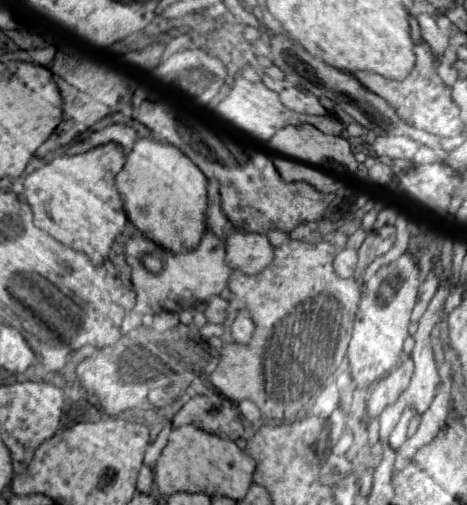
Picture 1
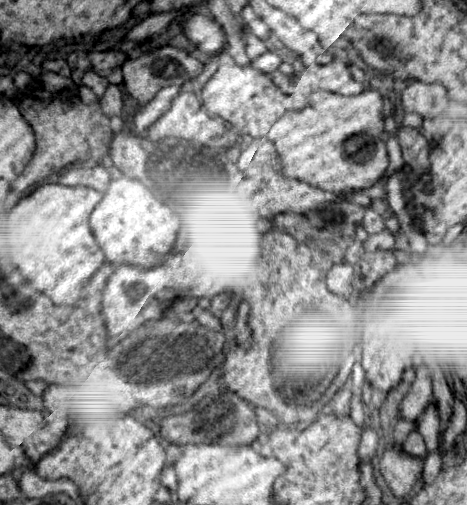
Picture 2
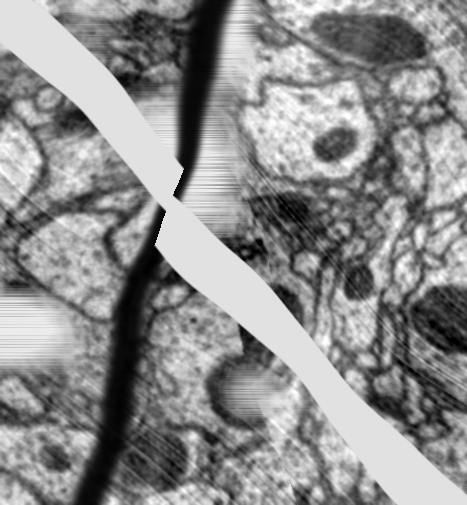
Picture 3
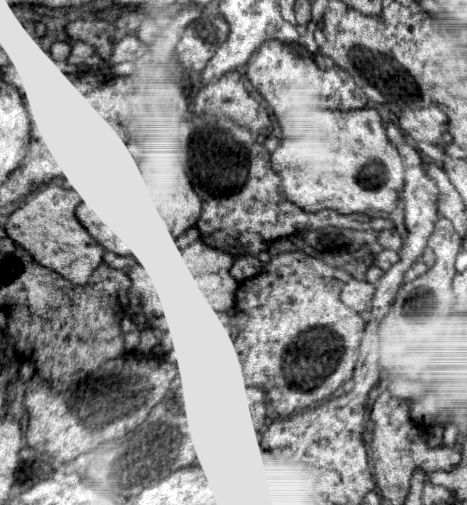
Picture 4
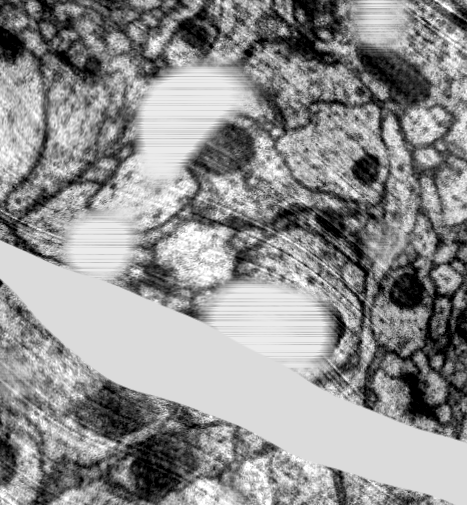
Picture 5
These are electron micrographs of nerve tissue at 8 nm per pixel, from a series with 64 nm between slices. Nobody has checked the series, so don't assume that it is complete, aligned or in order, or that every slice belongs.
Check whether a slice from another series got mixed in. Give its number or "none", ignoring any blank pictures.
none

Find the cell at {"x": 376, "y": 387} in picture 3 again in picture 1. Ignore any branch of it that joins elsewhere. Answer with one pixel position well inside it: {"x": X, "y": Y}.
{"x": 398, "y": 433}

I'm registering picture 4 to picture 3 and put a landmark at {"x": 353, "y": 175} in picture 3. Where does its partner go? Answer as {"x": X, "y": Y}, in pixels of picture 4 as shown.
{"x": 395, "y": 202}

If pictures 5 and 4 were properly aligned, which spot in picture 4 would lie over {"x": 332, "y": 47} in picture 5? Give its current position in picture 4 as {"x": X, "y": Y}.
{"x": 329, "y": 52}

